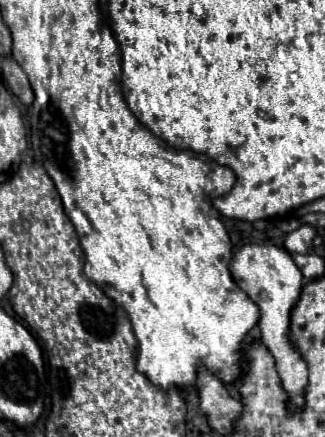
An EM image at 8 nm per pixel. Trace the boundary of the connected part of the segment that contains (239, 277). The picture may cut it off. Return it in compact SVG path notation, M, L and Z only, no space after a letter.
M247 243L243 245L231 259L229 271L233 281L249 295L249 299L259 307L261 319L261 341L267 345L277 361L277 371L283 381L283 387L289 393L289 403L293 409L303 407L303 389L307 385L307 365L295 353L295 347L289 341L289 315L299 299L301 285L303 285L303 275L299 273L299 267L293 263L291 255L285 249L279 249L275 245L255 245Z

